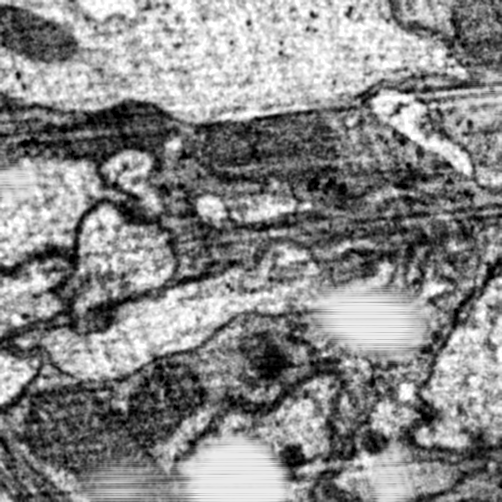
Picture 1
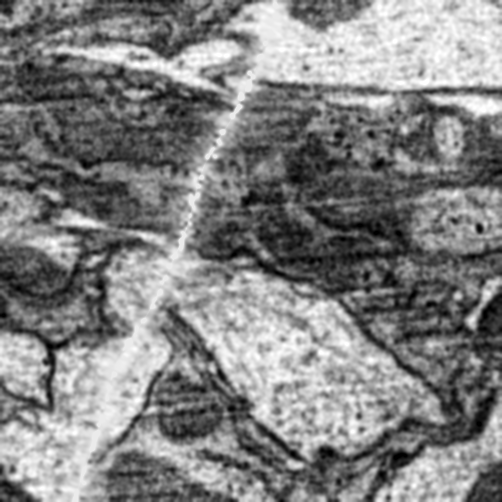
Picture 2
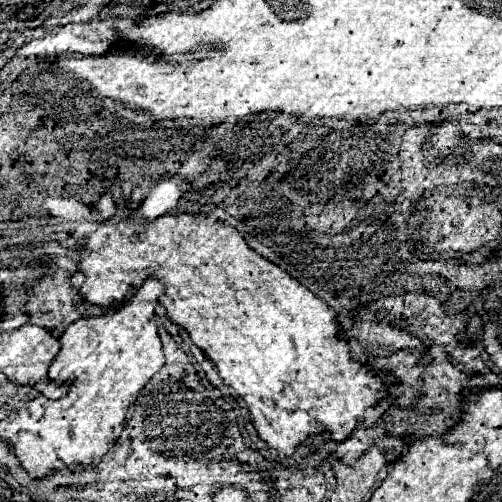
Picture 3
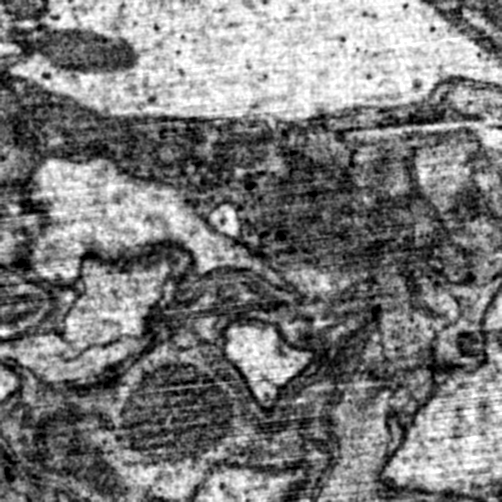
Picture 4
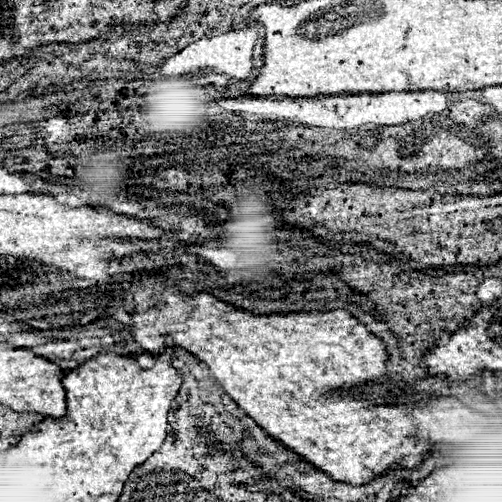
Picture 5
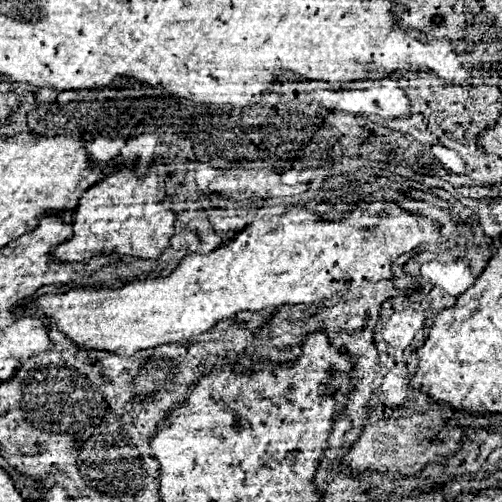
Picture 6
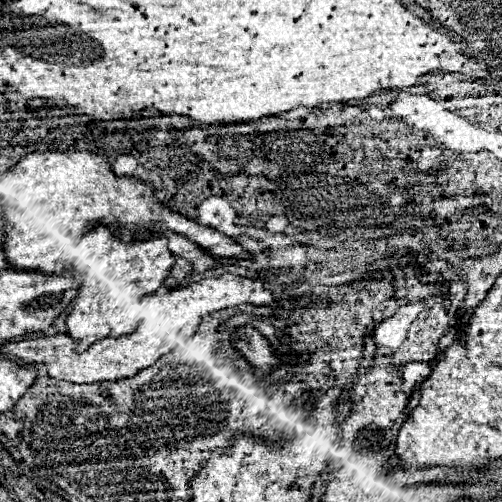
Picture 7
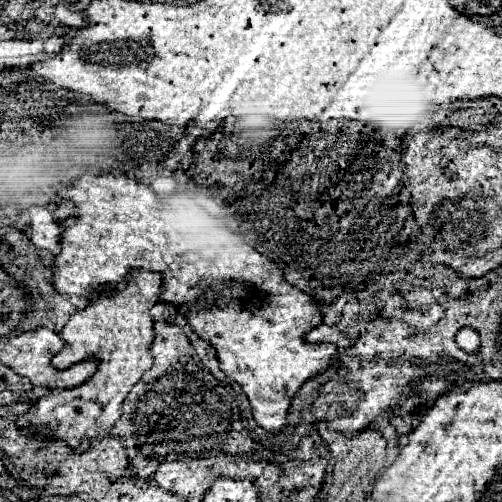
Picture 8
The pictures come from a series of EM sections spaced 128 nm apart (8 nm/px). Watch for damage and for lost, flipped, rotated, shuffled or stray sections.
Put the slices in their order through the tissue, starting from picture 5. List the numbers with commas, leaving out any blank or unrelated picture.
5, 2, 3, 8, 4, 7, 1, 6

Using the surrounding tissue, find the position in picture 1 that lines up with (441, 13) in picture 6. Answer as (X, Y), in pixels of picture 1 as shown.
(432, 13)

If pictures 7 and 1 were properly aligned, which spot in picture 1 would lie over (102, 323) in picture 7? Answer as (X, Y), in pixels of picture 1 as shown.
(98, 320)

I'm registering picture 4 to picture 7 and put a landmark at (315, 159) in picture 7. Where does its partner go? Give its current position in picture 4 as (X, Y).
(319, 162)

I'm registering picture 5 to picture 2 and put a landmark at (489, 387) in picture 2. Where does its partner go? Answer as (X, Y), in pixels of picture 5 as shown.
(499, 389)

